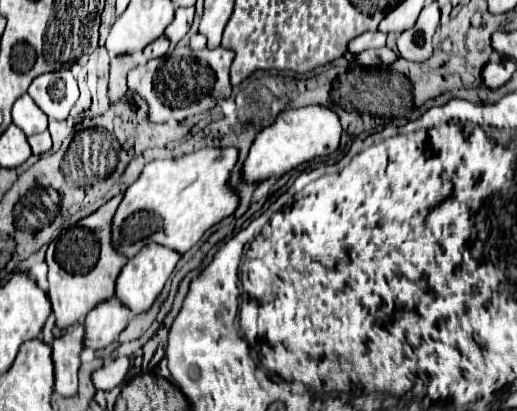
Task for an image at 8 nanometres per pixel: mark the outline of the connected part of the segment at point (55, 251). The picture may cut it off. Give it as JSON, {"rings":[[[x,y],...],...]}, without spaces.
{"rings":[[[122,194],[114,196],[110,202],[100,206],[90,216],[78,220],[78,224],[72,224],[56,236],[46,252],[48,262],[48,298],[52,302],[52,310],[56,316],[56,326],[60,330],[66,330],[74,324],[78,324],[90,310],[94,310],[102,300],[108,300],[114,296],[114,282],[122,270],[122,266],[128,262],[124,256],[114,252],[110,244],[110,226],[112,216],[122,200]]]}

